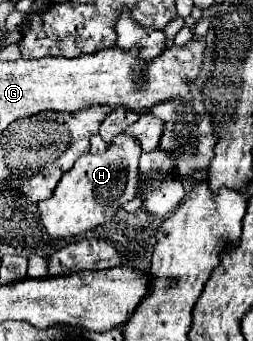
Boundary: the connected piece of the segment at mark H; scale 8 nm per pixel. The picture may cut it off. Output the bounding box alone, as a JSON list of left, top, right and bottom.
[39,133,139,237]

